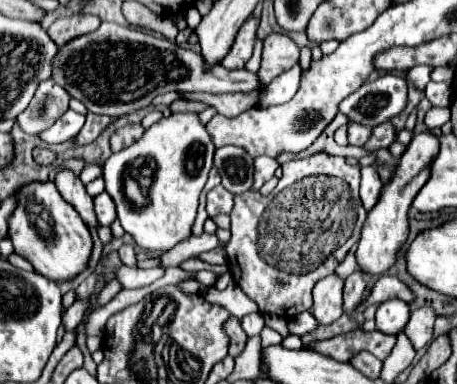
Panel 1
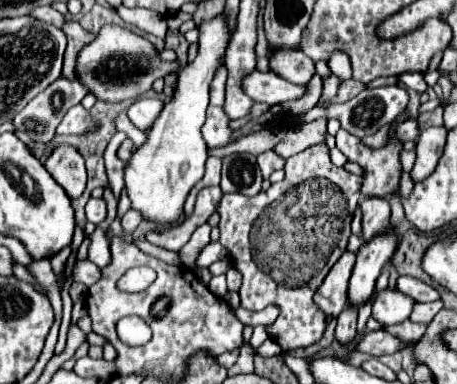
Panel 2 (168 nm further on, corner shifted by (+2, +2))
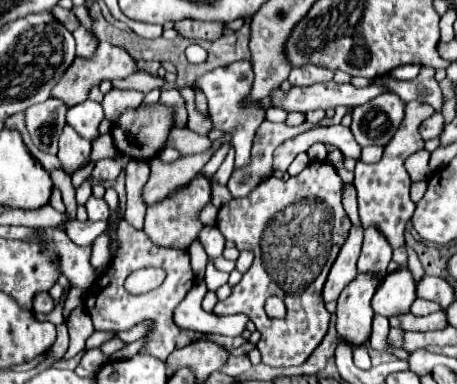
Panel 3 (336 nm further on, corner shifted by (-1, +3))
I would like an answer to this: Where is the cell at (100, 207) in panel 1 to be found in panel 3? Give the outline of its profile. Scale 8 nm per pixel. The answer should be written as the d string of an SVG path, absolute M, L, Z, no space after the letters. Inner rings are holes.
M90 196L86 202L86 210L88 210L90 220L108 220L108 216L110 216L110 210L108 210L108 204L104 202L104 198Z

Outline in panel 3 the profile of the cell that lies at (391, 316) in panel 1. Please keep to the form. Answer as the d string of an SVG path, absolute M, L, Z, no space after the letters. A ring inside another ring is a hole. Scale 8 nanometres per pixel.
M396 270L392 274L386 274L372 298L372 310L386 318L410 312L410 306L416 300L414 286L416 282L410 270Z

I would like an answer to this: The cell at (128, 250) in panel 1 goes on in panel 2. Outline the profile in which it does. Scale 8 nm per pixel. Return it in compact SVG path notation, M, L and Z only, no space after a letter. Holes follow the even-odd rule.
M129 209L125 215L123 215L123 221L121 221L121 225L123 225L123 231L125 231L125 235L129 237L133 231L135 231L135 227L141 223L141 213L137 211L137 209Z

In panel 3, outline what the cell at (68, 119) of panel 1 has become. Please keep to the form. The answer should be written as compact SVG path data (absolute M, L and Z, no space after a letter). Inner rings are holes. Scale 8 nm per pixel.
M86 100L82 104L76 104L72 106L72 110L68 110L68 116L66 116L66 122L86 140L94 142L100 138L100 132L98 132L98 126L100 122L104 120L104 110L102 110L102 104L100 102L94 102L94 100Z

